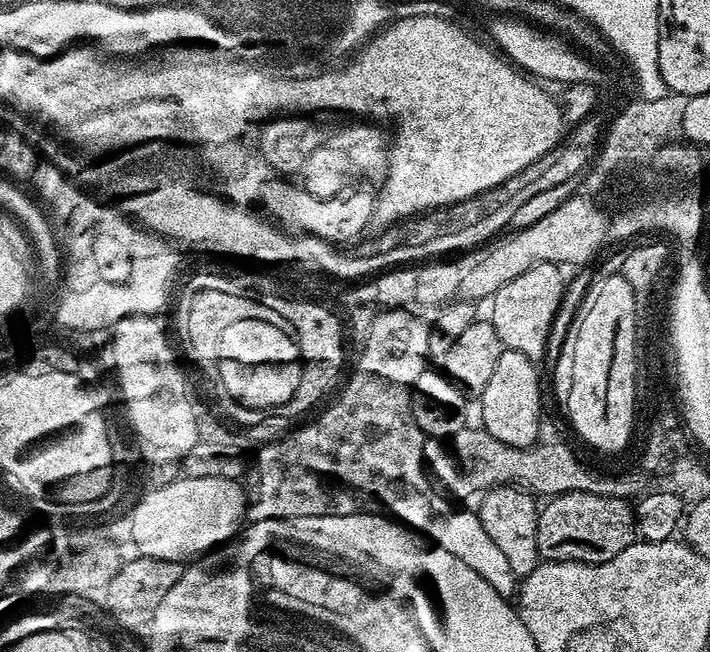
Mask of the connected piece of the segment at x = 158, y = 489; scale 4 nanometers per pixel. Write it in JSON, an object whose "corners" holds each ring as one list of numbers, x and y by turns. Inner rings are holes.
{"corners":[[181,475,179,480,152,486,149,489,149,492,137,502,136,509,132,512,132,540,136,543,135,551,139,555,188,562,227,544,241,531,245,523,248,497,245,485,240,480,190,478]]}

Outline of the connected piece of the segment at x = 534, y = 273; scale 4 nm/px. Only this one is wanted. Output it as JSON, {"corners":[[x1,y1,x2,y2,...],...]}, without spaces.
{"corners":[[536,264,526,270,526,274,518,274,514,282,506,282,502,290,492,295,490,319,507,351,526,354,526,358,537,362,544,360,550,326,554,322,554,314,562,302,566,287,566,276,560,272,563,272,561,265]]}

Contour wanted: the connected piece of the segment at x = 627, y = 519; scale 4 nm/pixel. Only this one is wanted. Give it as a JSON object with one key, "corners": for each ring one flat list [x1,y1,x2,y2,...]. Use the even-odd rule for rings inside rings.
{"corners":[[567,492,551,497,545,504,548,505,539,509,537,518,538,550,544,560,601,564,637,543,634,508,629,501,589,492]]}

